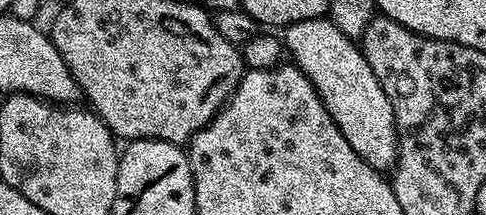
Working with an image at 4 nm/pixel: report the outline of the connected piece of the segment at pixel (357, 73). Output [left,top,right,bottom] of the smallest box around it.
[281,16,399,171]

